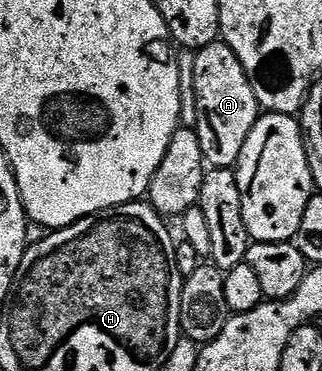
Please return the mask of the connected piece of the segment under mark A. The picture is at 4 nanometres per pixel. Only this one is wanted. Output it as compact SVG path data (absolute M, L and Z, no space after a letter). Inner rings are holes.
M223 40L214 41L206 48L195 51L192 60L192 87L196 97L194 129L198 136L198 144L202 144L205 163L212 168L235 167L242 152L242 144L246 144L246 136L250 136L250 128L254 128L256 119L262 113L262 107L254 96L254 88L250 88L250 80L238 56L234 56L232 49Z

